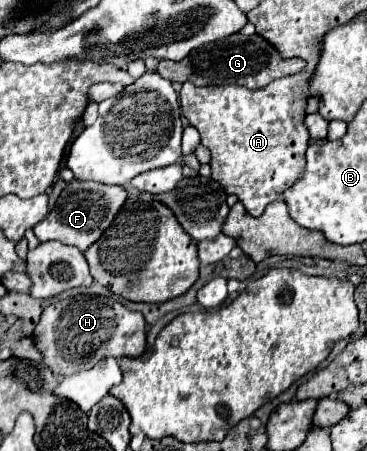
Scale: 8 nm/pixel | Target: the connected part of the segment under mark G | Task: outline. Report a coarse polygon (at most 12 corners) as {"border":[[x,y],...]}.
{"border":[[234,34],[158,74],[196,86],[250,90],[306,68],[262,36]]}

